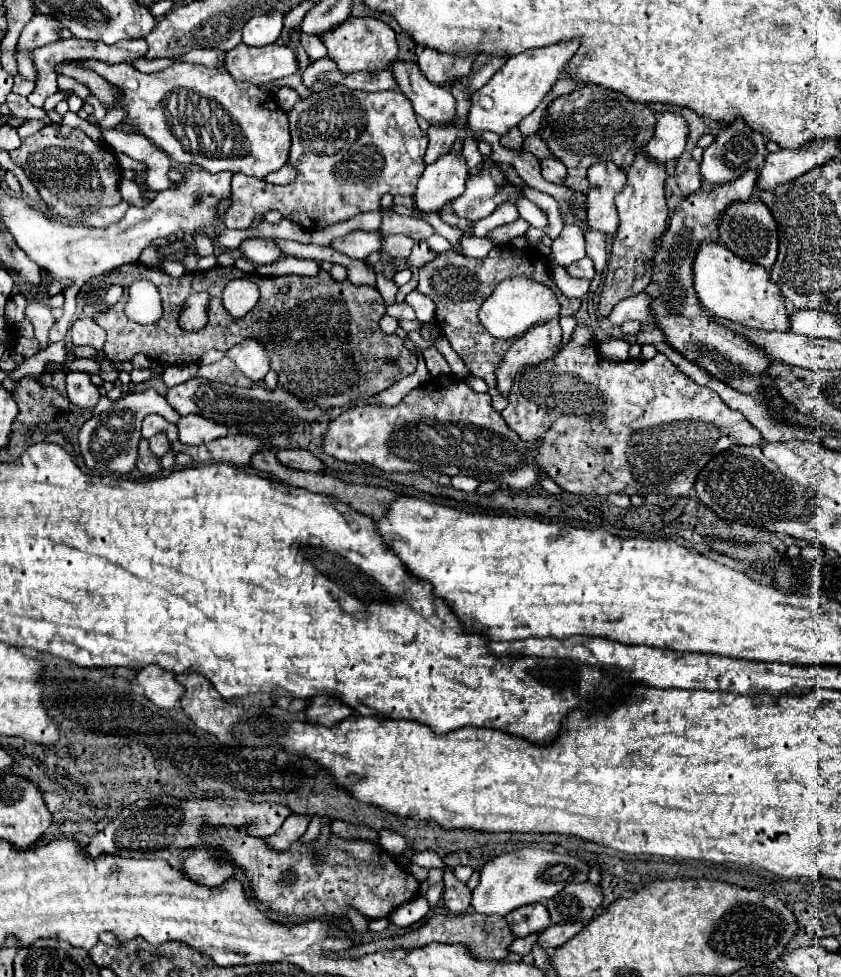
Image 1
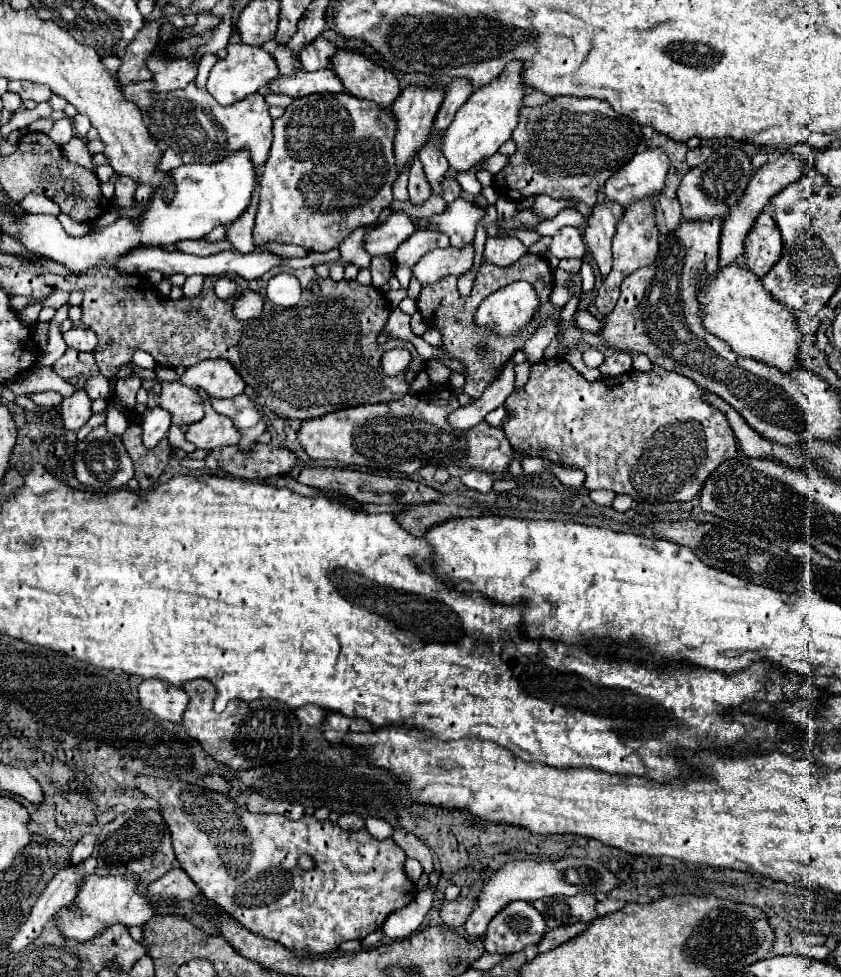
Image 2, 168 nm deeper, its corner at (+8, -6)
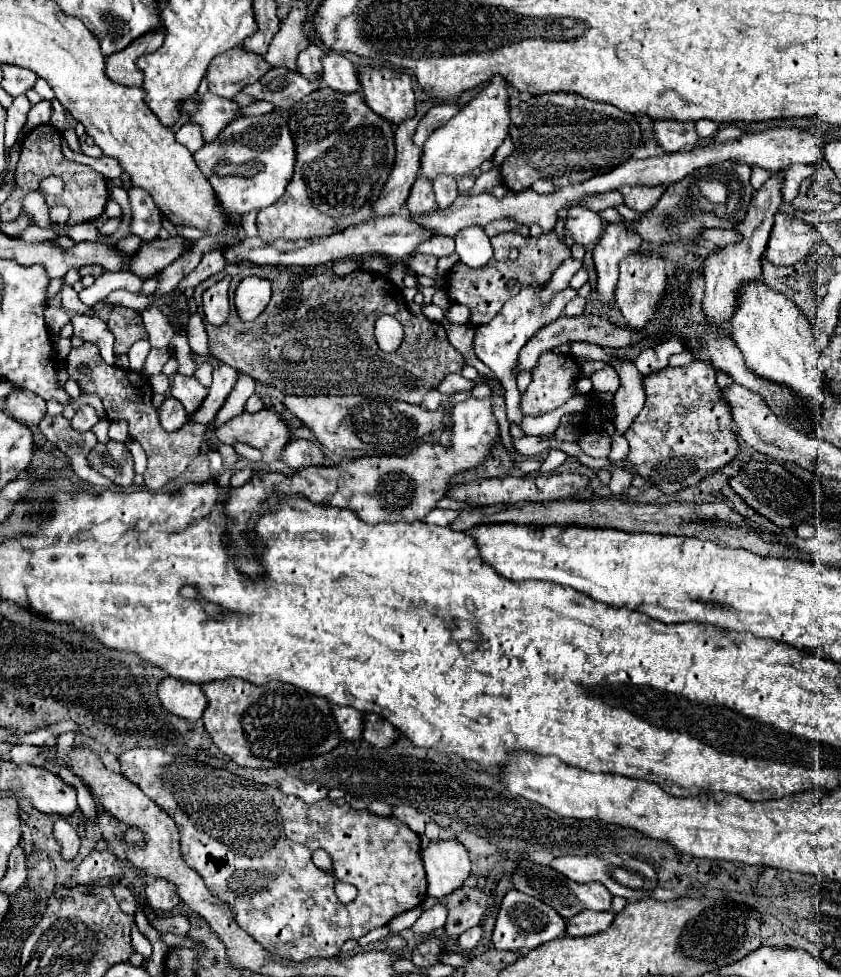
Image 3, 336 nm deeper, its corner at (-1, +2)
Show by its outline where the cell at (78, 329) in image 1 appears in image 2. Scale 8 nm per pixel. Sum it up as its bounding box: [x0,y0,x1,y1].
[64,327,98,353]

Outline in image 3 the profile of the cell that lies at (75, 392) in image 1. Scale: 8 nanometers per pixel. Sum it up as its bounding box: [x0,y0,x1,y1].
[71,405,99,433]

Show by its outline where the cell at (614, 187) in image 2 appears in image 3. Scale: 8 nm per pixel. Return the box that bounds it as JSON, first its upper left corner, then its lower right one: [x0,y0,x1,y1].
[617,185,665,211]

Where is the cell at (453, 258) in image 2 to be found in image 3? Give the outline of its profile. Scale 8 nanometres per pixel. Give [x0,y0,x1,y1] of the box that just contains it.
[407,255,439,279]

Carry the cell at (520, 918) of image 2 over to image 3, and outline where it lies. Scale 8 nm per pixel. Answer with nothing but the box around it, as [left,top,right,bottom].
[493,889,565,951]

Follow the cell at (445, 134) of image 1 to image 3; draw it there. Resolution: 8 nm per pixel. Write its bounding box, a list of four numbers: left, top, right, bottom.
[407,177,435,215]

